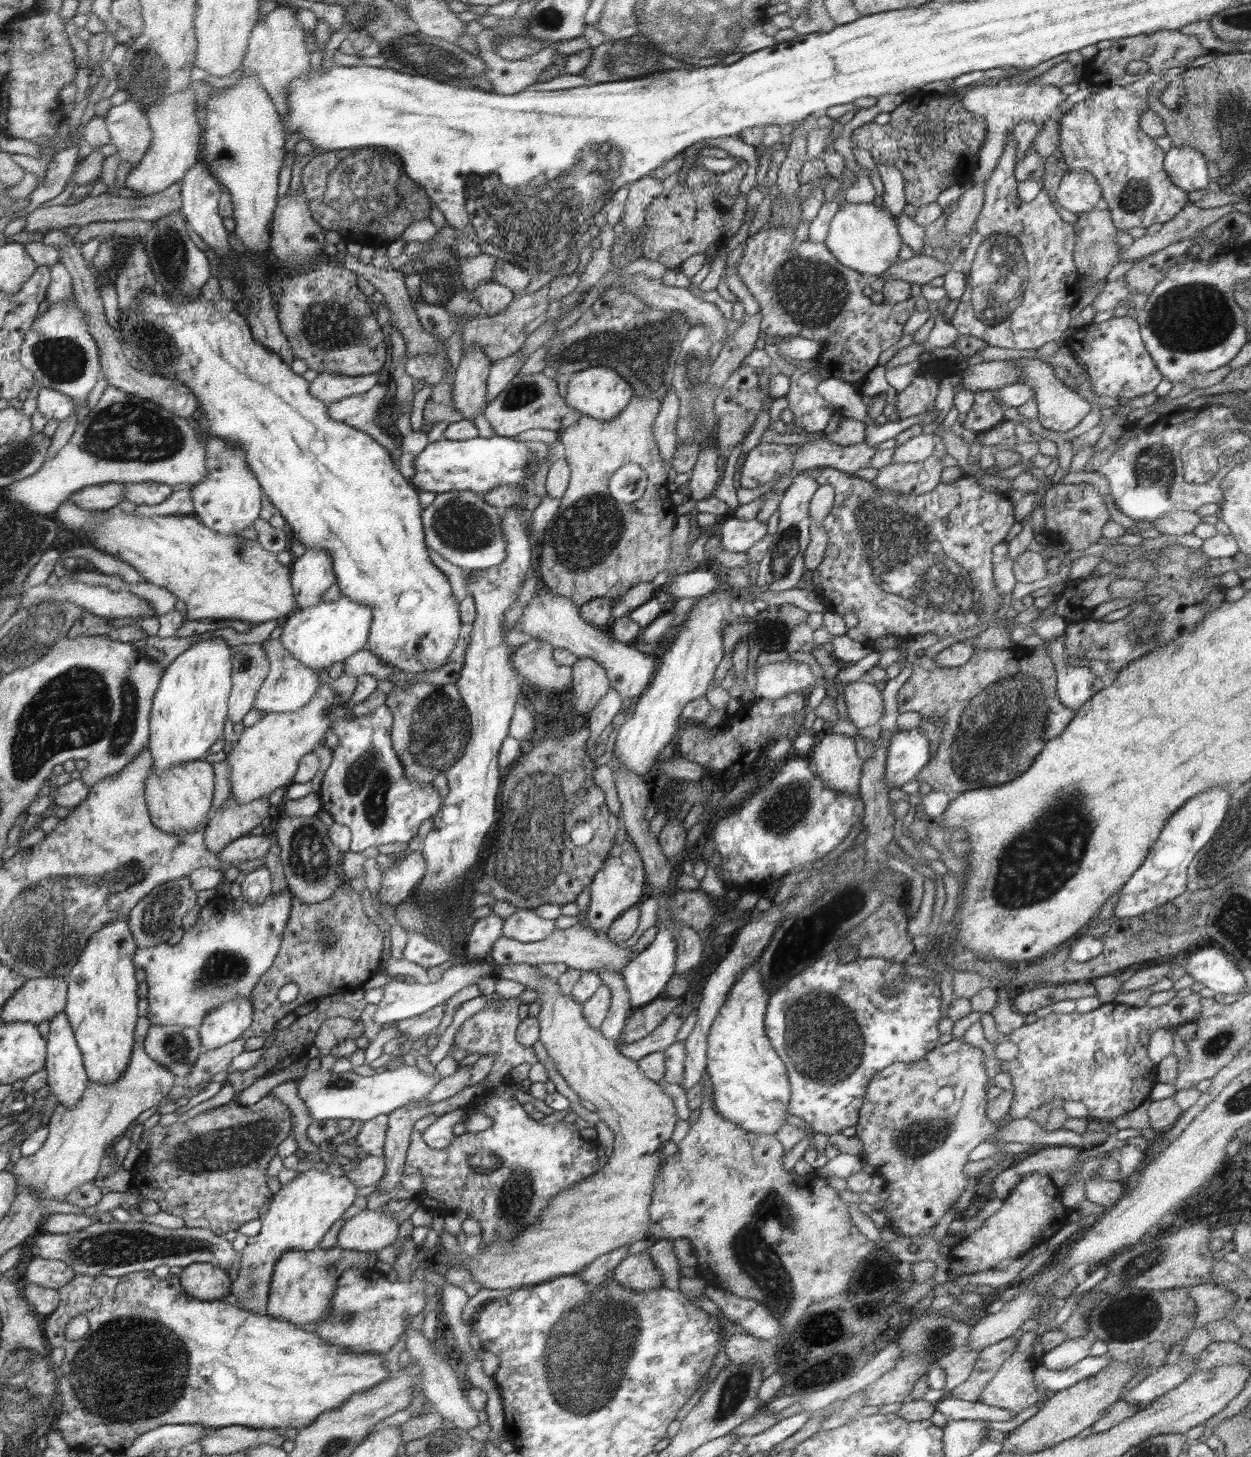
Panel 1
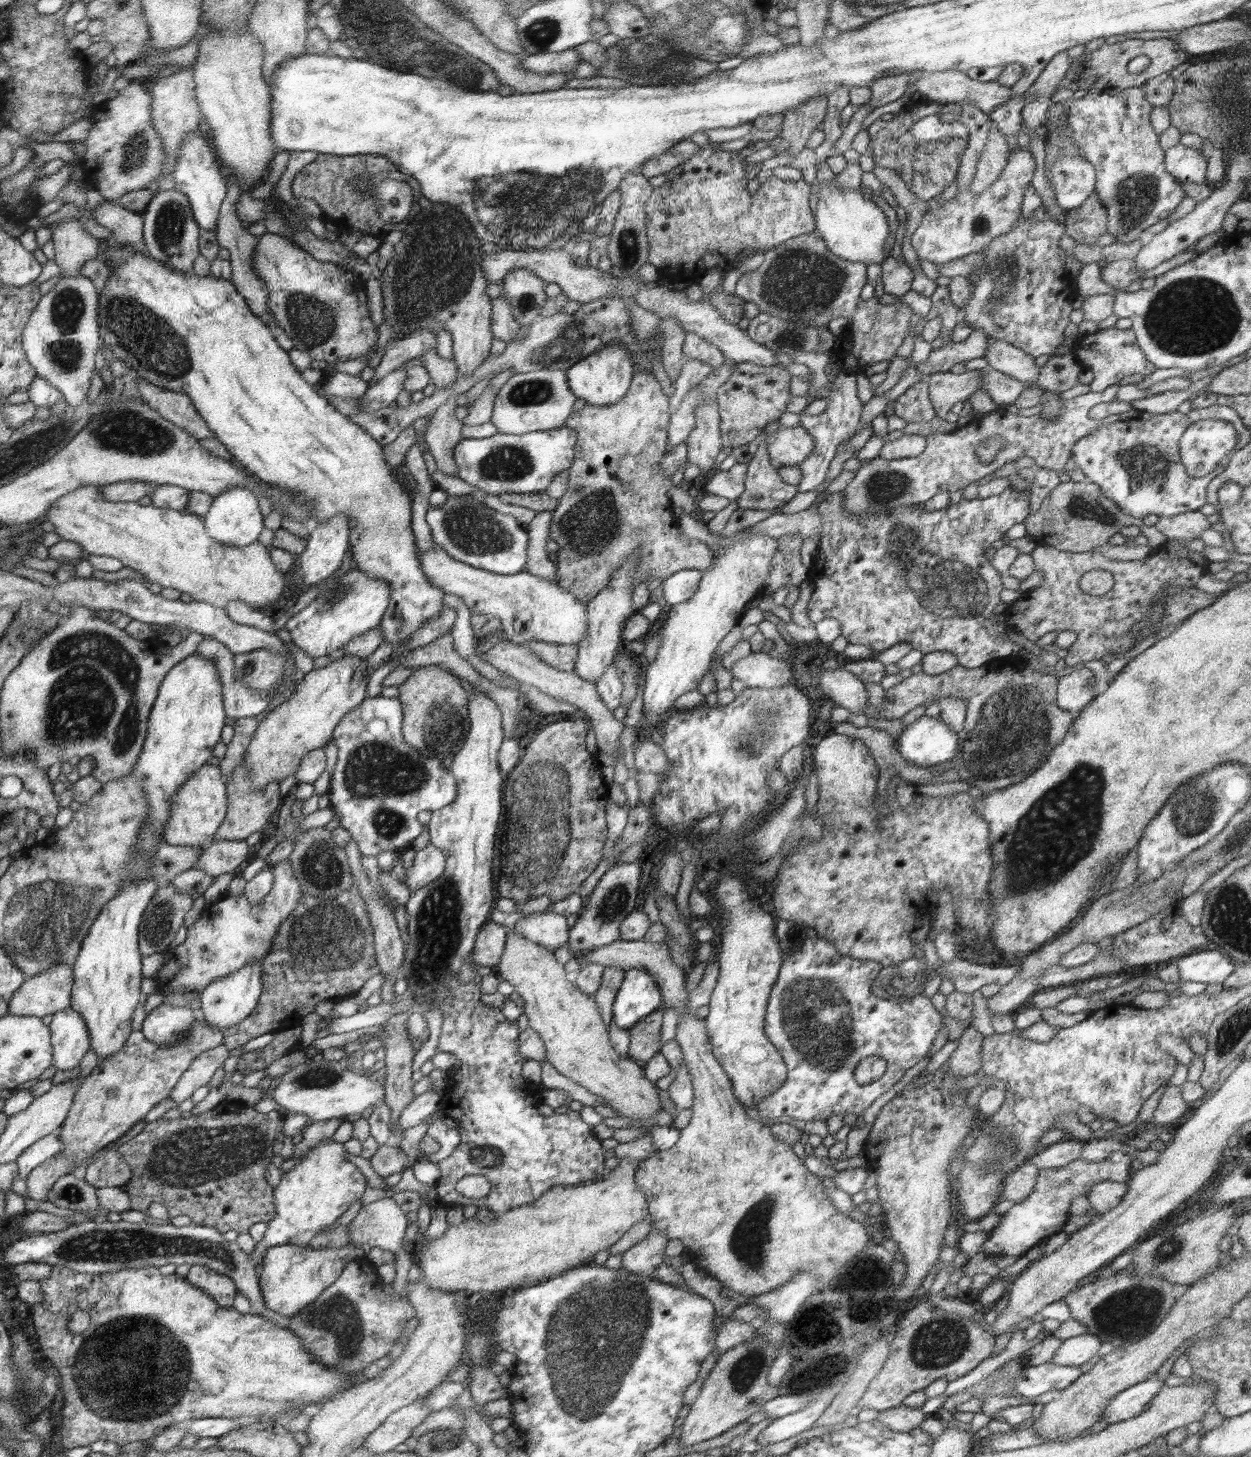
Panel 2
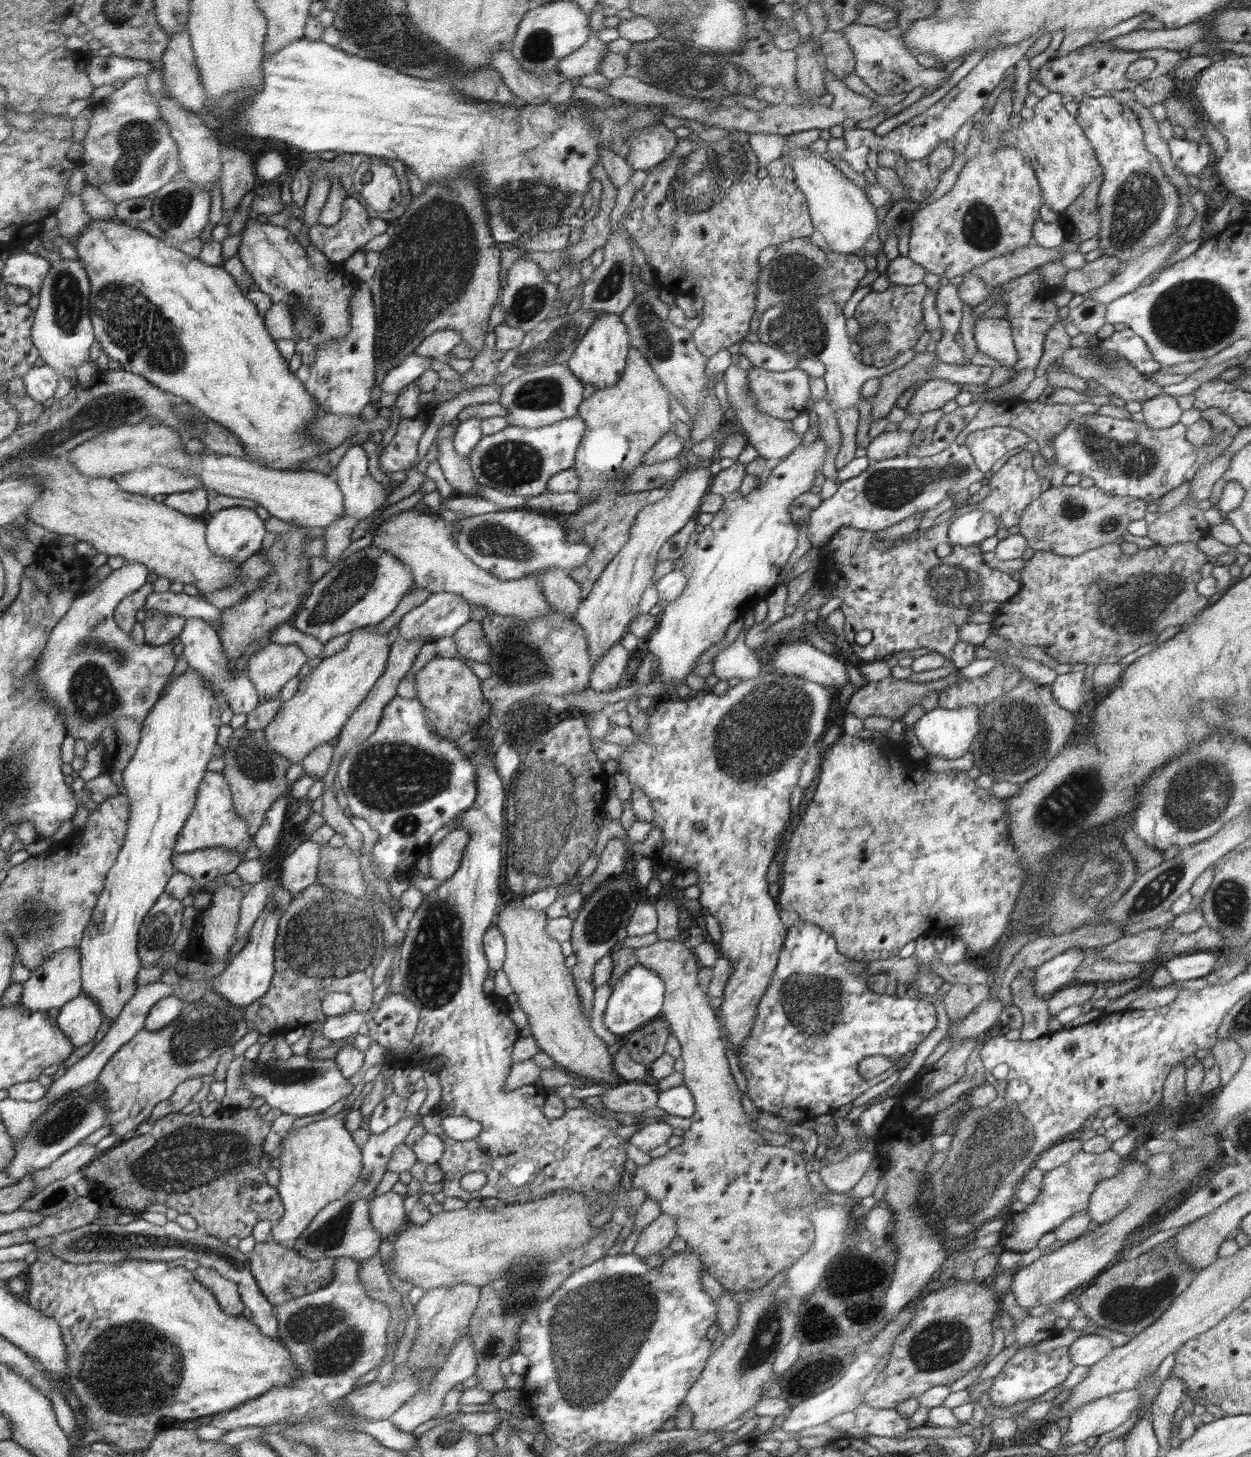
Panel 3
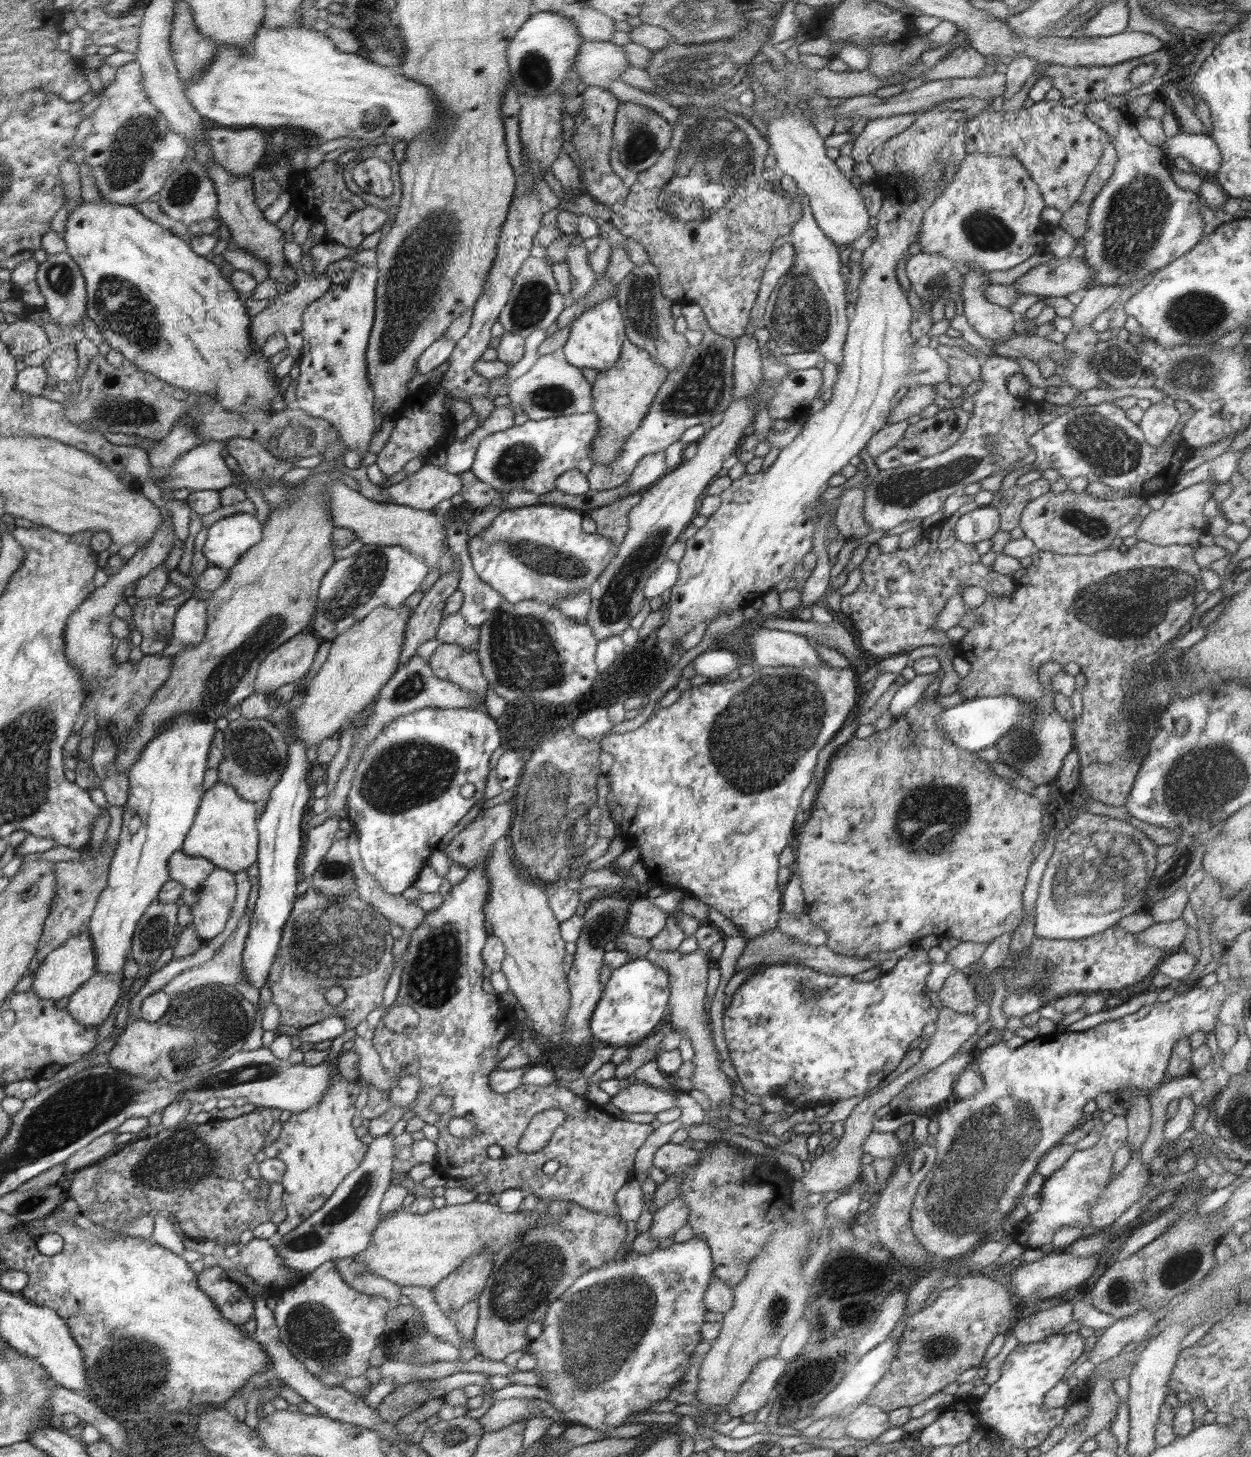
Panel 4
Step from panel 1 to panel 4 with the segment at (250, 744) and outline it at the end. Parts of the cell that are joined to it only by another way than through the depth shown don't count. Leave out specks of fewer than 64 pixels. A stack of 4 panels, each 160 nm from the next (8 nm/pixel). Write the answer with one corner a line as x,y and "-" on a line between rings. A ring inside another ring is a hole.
403,604
390,609
383,605
375,608
364,619
358,621
353,627
349,627
348,631
344,631
331,641
327,659
320,667
319,673
305,686
302,704
293,708
293,732
297,733
297,738
301,738
307,747
317,745
321,740
338,735
343,728
352,724
351,721
356,717
356,714
372,704
376,696
380,694
381,688
393,678
399,666
398,657
404,642
405,634
403,632
406,621
411,614
412,611
408,611
408,607
404,607

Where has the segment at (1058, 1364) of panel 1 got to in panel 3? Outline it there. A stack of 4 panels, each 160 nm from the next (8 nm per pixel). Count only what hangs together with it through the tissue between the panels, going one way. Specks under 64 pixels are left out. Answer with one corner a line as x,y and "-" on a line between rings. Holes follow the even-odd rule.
1094,1331
1080,1335
1070,1346
1069,1355
1075,1366
1092,1366
1114,1348
1112,1343

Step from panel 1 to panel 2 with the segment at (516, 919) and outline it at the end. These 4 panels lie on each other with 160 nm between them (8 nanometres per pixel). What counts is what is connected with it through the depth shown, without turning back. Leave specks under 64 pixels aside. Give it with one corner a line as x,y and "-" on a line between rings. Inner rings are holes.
553,911
530,913
520,918
513,928
528,941
545,946
546,949
556,950
568,944
570,926
567,918

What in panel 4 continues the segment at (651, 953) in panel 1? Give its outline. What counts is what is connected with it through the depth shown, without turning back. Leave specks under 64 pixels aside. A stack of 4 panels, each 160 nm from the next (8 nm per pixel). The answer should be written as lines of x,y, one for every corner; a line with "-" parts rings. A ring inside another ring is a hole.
637,959
612,971
601,1001
593,1012
592,1031
597,1040
610,1047
638,1044
664,1020
664,1010
670,1000
670,977
662,968
647,959

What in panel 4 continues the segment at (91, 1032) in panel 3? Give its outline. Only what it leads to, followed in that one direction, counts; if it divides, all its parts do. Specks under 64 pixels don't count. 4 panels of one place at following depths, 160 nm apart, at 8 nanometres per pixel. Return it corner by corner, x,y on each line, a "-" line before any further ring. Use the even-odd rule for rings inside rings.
96,973
72,995
67,1008
78,1021
91,1026
100,1026
112,1012
112,1006
120,998
122,975

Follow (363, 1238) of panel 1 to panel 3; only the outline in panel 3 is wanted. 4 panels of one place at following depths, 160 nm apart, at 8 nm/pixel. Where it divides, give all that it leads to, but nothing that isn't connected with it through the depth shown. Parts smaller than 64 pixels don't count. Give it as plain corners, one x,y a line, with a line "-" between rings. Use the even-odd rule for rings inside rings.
390,1191
382,1196
376,1196
371,1202
372,1225
381,1233
381,1239
386,1241
397,1234
407,1224
408,1216
404,1209
403,1196

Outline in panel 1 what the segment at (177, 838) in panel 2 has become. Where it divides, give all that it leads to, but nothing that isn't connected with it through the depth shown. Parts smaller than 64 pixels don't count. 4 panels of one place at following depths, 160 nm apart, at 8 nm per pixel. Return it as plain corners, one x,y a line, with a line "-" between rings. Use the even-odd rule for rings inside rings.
186,761
186,763
172,766
167,771
159,771
156,767
151,767
150,776
145,780
146,803
148,803
148,811
152,816
152,821
159,829
171,833
183,833
186,831
197,831
202,826
203,830
210,820
210,810
214,800
214,792
216,792
216,773
213,771
213,765
208,761

